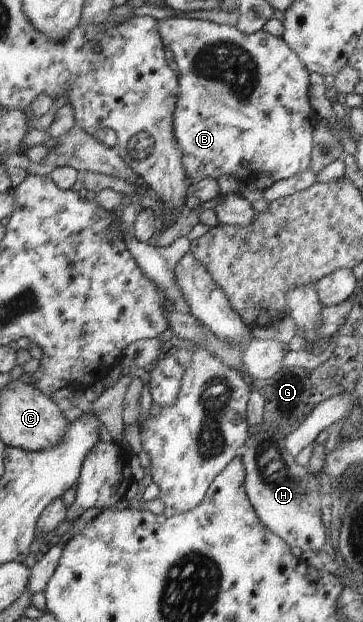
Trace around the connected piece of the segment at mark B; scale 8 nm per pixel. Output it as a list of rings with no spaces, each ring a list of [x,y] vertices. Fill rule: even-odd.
[[[171,17],[158,20],[157,27],[163,46],[174,53],[174,62],[178,66],[177,80],[179,81],[179,98],[173,111],[173,132],[179,152],[181,153],[182,167],[189,179],[198,183],[205,178],[218,179],[219,176],[233,176],[238,181],[248,174],[266,174],[272,176],[274,183],[294,177],[296,174],[309,171],[311,153],[314,149],[313,131],[320,120],[319,115],[310,105],[308,88],[311,85],[312,74],[302,65],[300,58],[286,45],[282,37],[270,34],[270,30],[262,30],[255,34],[243,34],[232,26],[225,26],[208,20],[191,20],[188,18]]]

